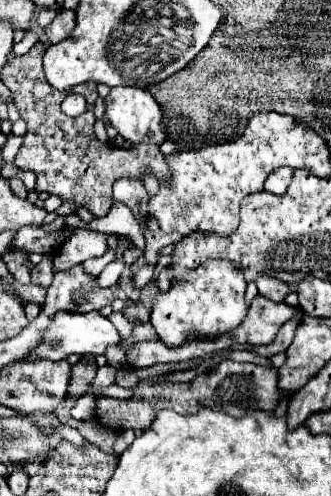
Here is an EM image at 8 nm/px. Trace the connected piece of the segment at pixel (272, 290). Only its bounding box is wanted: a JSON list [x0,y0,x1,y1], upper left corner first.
[256,274,290,302]

